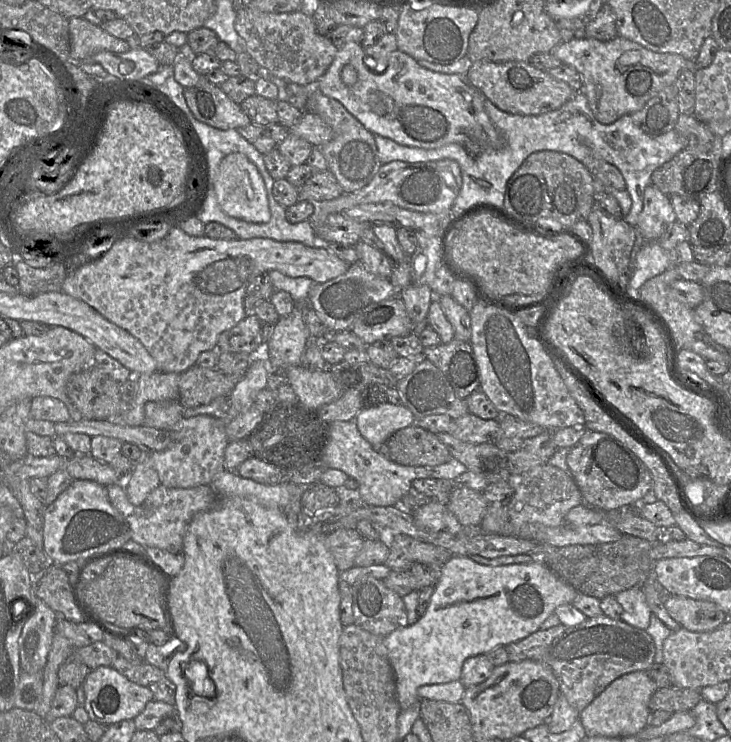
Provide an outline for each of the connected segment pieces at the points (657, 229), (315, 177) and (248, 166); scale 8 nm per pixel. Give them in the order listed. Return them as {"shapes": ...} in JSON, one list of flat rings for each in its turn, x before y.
{"shapes":[[[653,184,647,186,644,191,643,209,636,226,641,235,647,242,657,242,676,221,670,197]],[[330,170,314,173,298,188,298,201,323,202,339,197,343,190]],[[234,152,220,162,214,189,217,201,227,215,252,223,267,223,271,218,264,180,257,167,244,154]]]}

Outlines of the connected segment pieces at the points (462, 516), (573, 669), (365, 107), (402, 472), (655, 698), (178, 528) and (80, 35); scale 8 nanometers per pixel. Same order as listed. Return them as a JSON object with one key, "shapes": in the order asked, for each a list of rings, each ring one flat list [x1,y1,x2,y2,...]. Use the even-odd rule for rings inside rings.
{"shapes":[[[455,486,446,503,463,526,480,525,488,505,482,493,466,486]],[[604,614,587,618,576,626,559,624,547,630,538,630,505,649,509,662,532,660,547,665,558,681,560,693,578,712,620,676,647,671,655,656,654,641,646,630]],[[348,42,343,47,337,50,336,55,332,63,326,70,326,72,315,81,315,89,319,89,322,94,328,96,329,98,333,98,339,101,344,106,344,108,350,114,352,114,373,135,380,135,385,138,389,138,394,142,403,146,417,147,423,149,434,149,434,148,442,147,447,144,458,143,462,145,465,149,475,153,476,156,478,156,485,148,498,149,504,146,505,141,502,135,500,134,498,129,494,126,494,124,492,123,492,121,490,120,489,116,487,115,484,109,483,100,481,99,480,92,474,89,468,83,468,81,464,76,456,75,456,74,443,74,423,68,418,64,417,60,415,60,408,54,398,49,396,51,393,51,388,56,387,67,382,73,373,72,370,69,374,71,374,67,372,66,372,64,365,65,364,47,361,45,361,43],[345,65,353,66,357,72,357,76,358,76,357,82,352,86,345,85,341,80,341,76,340,76,341,69]],[[354,420,335,421,324,428,323,443,316,461,322,460,328,469,338,469,358,483,362,503,372,506,394,506,412,488,415,479,435,478,455,480,467,468,454,458,434,467,403,466,384,458,359,433],[327,439,326,446,325,440]],[[678,686,657,689,649,701,651,712,664,710,670,713,691,711,702,699,700,691]],[[117,482,106,488,110,503,130,526,132,542,141,547,156,547,173,554,182,553,184,534,191,519,197,513,213,508,219,499,219,495,209,485,171,488,160,484,141,505,135,506,127,497,124,483]],[[83,17,69,19,69,37,72,61,82,61,100,51,123,53,131,49,126,40,110,35]]]}

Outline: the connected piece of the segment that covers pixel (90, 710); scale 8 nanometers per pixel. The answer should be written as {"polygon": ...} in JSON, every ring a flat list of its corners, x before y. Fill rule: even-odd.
{"polygon":[[100,666,91,670,85,678,83,690,84,708,90,720,104,725,112,725,128,719,133,720,144,710,148,702,154,700,149,686,141,686,130,681,112,666]]}

